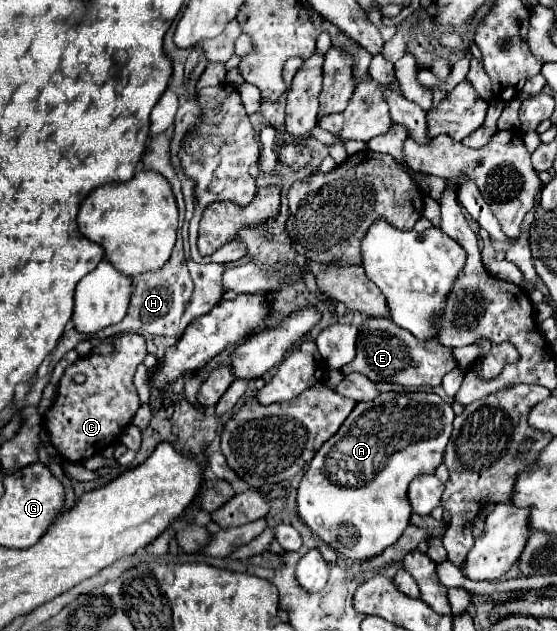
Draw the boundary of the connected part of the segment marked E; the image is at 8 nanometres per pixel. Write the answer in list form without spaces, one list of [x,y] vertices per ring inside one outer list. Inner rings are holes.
[[[366,319],[360,325],[358,341],[356,341],[356,357],[342,367],[342,373],[362,373],[374,383],[398,383],[404,387],[422,387],[430,385],[436,387],[442,383],[442,377],[456,367],[452,357],[452,349],[438,343],[438,339],[414,339],[408,331],[402,331],[390,319]]]

